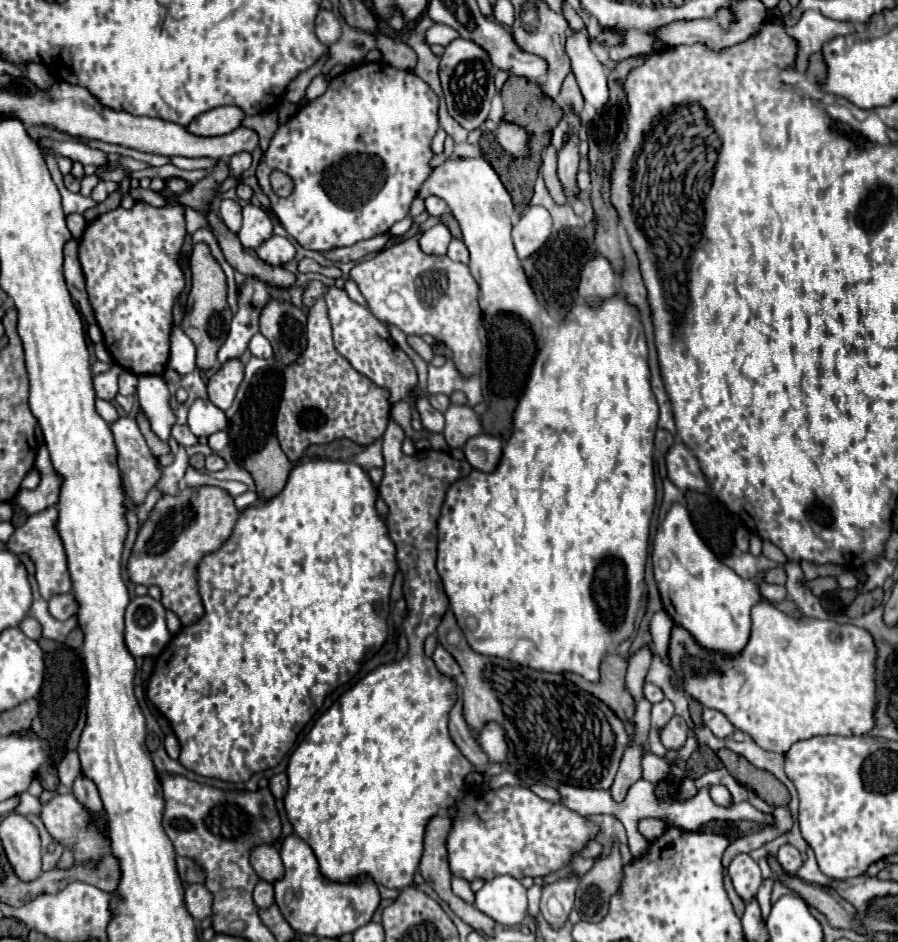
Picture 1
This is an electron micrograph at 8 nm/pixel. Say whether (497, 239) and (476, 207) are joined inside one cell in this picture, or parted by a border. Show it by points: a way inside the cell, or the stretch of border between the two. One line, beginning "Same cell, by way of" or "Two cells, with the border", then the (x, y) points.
Same cell, by way of (482, 223)

